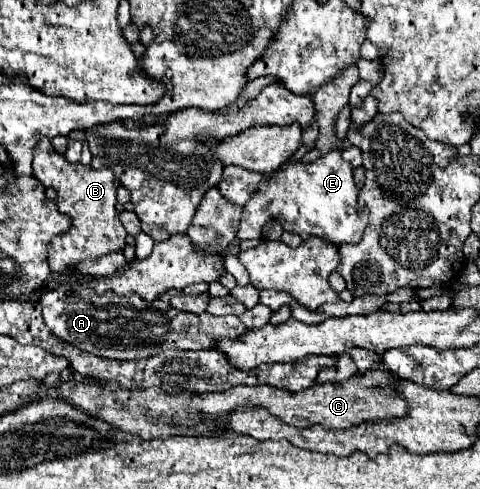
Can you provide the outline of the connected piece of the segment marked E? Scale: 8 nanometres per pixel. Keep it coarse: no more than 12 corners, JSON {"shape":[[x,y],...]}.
{"shape":[[339,152],[263,176],[237,238],[269,218],[303,240],[357,244],[367,212]]}

